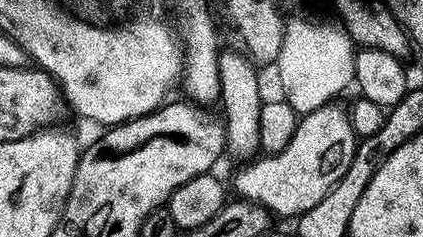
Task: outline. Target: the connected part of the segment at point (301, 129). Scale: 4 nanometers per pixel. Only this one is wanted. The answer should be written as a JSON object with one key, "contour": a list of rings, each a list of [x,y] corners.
{"contour":[[[326,102],[320,108],[304,115],[294,131],[293,138],[281,152],[268,153],[254,159],[251,166],[243,167],[235,176],[236,192],[242,199],[250,200],[262,205],[274,215],[298,217],[305,210],[325,198],[325,194],[332,191],[341,181],[352,162],[358,144],[355,131],[352,128],[350,113],[332,102]]]}

